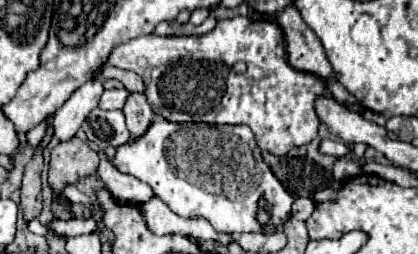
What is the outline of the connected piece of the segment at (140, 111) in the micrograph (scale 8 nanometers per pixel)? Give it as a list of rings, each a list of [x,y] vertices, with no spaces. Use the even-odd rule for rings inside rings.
[[[131,93],[123,107],[123,113],[127,117],[131,141],[135,141],[139,135],[143,135],[147,131],[147,127],[151,127],[151,121],[155,117],[155,113],[151,111],[143,93]]]

